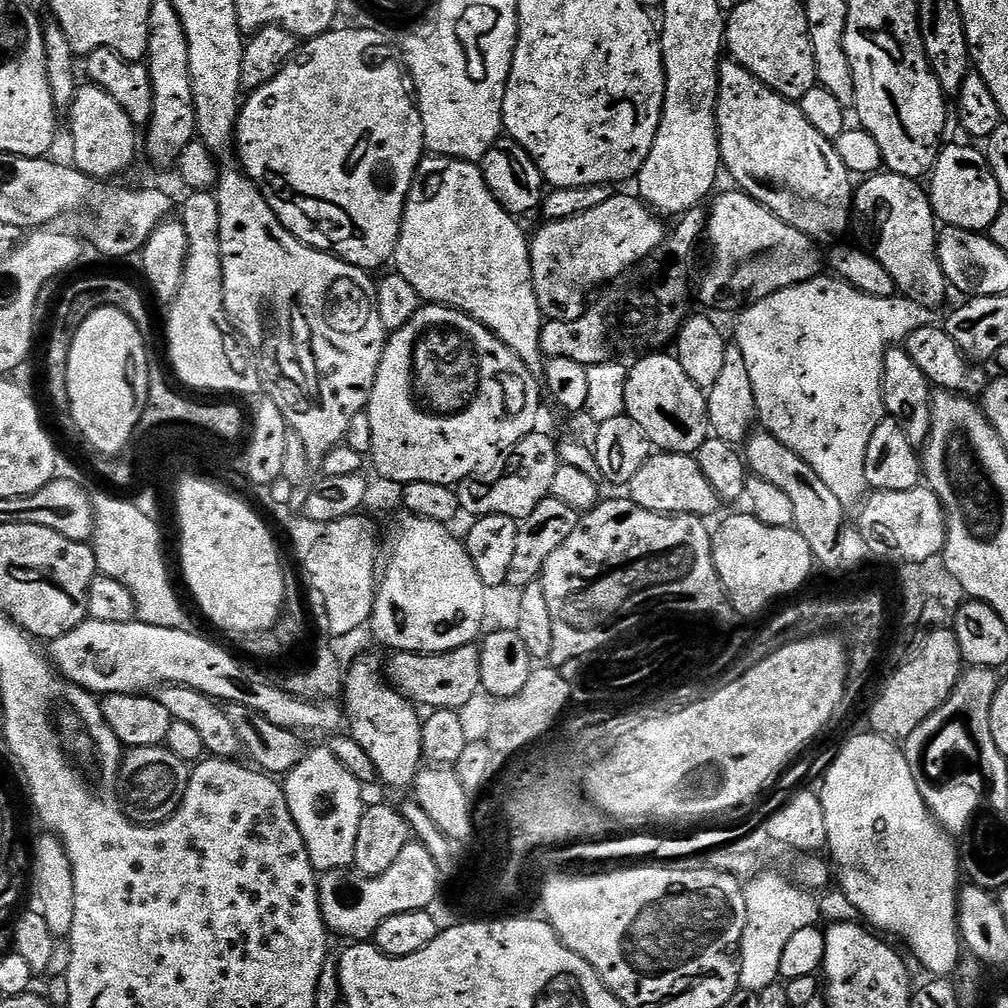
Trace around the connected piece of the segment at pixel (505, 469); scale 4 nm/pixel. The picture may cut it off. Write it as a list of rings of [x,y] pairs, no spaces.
[[[543,430],[531,432],[512,447],[505,460],[508,461],[489,480],[480,480],[479,475],[474,475],[460,481],[460,507],[465,513],[469,512],[469,517],[502,514],[519,522],[534,514],[534,506],[551,497],[551,482],[562,463],[556,440],[552,441]]]

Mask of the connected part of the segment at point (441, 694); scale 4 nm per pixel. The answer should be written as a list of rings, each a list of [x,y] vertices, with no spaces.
[[[475,643],[449,652],[398,652],[390,658],[389,662],[386,662],[386,675],[392,687],[417,706],[425,704],[425,709],[428,710],[464,710],[476,695],[481,695],[482,662],[480,649]]]

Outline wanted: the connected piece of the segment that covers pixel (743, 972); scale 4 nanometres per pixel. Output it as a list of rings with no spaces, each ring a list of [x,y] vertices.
[[[761,871],[751,877],[744,884],[744,897],[746,898],[746,930],[742,930],[740,939],[740,987],[751,992],[766,990],[766,986],[777,983],[780,980],[780,967],[782,966],[782,954],[786,951],[786,945],[790,943],[790,937],[807,928],[817,927],[821,923],[820,901],[813,898],[801,888],[799,884],[779,876],[776,872]]]

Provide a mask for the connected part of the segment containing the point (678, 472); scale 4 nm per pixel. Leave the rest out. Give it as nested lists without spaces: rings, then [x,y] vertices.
[[[657,451],[644,463],[642,470],[634,474],[632,481],[626,485],[626,492],[639,508],[667,516],[690,514],[709,518],[722,508],[718,494],[714,494],[714,486],[706,482],[706,474],[702,474],[695,455],[683,456],[677,452]]]

